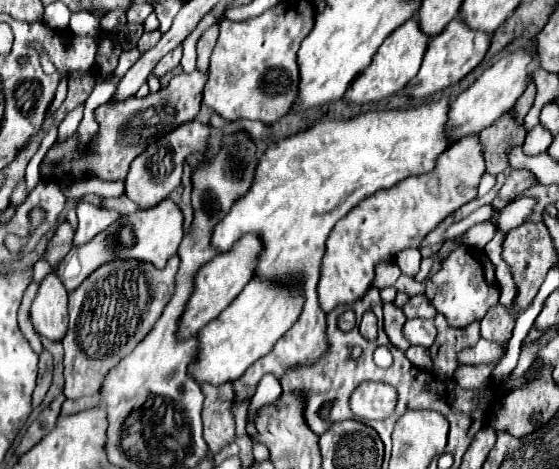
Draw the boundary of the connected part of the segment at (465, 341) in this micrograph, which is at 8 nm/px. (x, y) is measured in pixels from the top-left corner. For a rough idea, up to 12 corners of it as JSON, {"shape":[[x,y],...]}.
{"shape":[[435,317],[433,371],[449,379],[457,353],[479,341],[479,323],[453,329]]}

